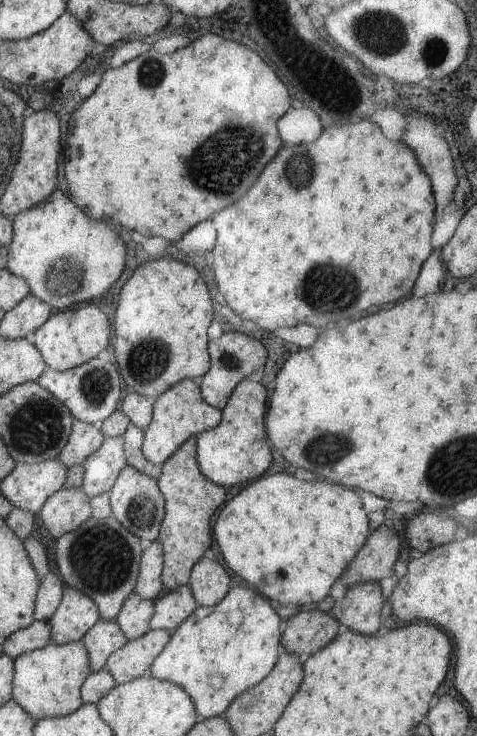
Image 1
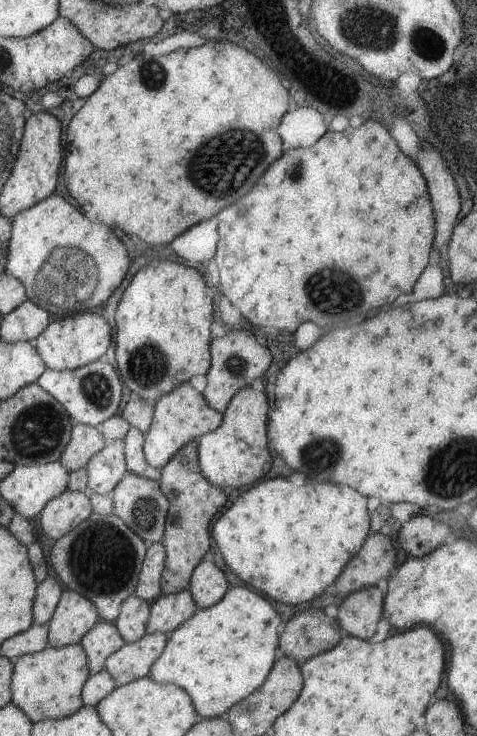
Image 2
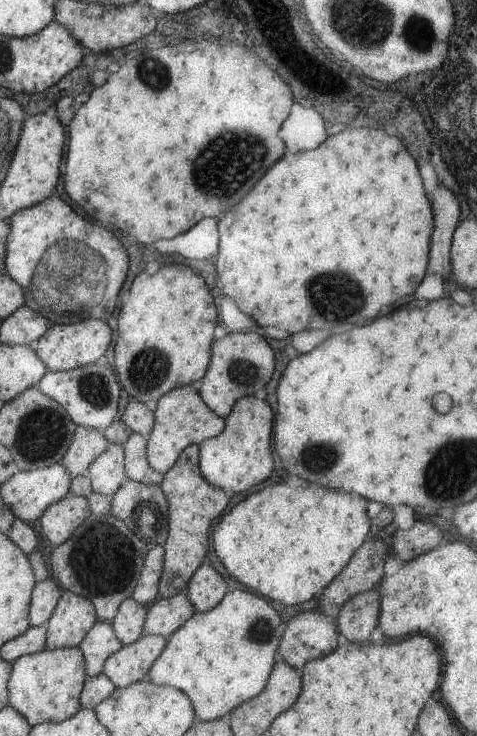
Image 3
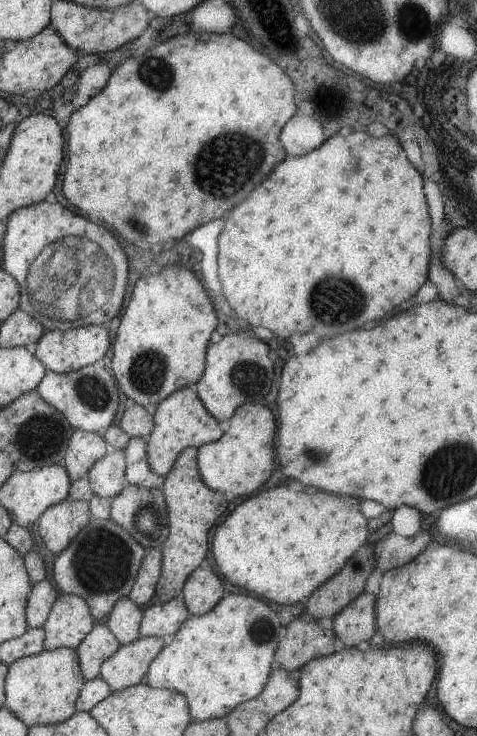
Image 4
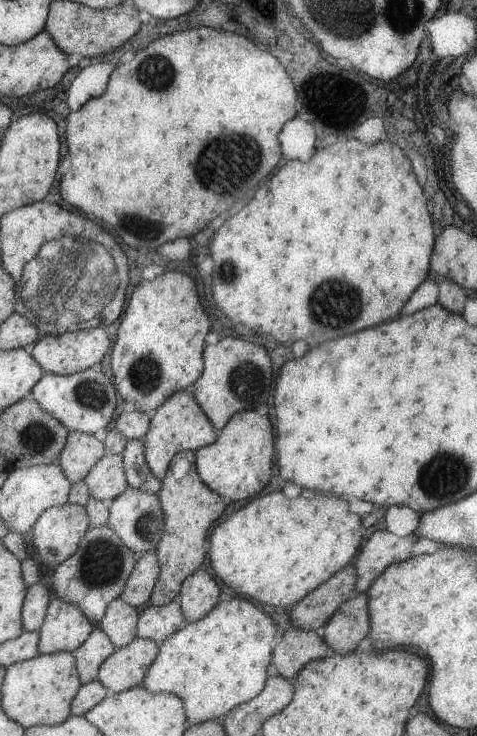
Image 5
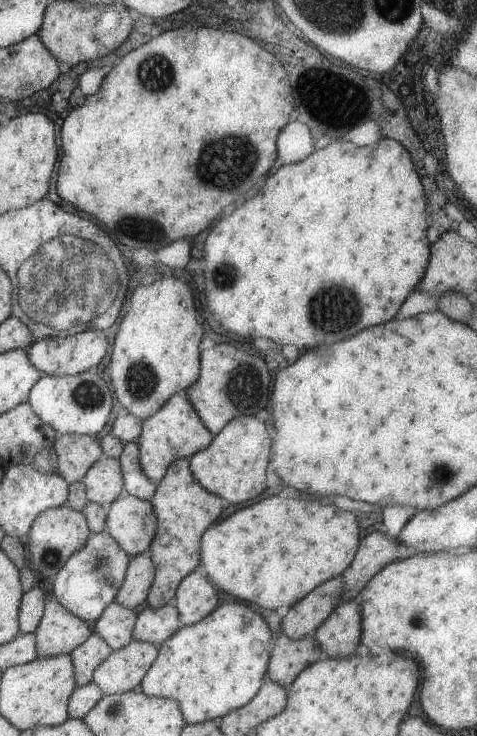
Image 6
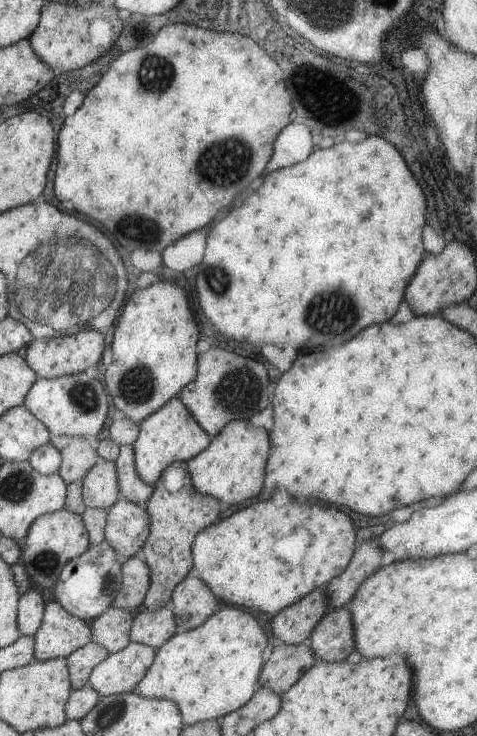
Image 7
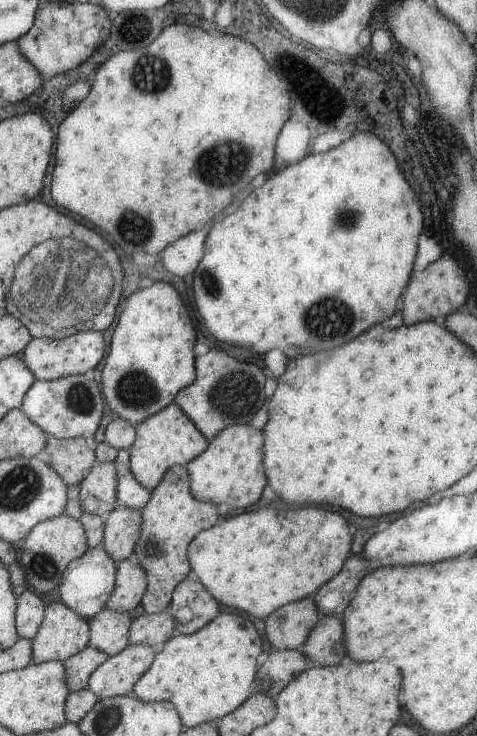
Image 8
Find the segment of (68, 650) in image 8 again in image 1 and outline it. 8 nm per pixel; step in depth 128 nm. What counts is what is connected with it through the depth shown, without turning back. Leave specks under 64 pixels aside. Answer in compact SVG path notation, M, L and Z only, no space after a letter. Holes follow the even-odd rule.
M64 585L59 604L48 620L51 625L50 642L64 645L79 641L99 616L97 606L90 598Z

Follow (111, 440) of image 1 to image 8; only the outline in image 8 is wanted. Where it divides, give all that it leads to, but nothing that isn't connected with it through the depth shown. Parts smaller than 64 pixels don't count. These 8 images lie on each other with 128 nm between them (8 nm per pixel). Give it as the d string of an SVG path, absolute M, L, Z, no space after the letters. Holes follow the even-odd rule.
M94 463L79 486L79 505L83 513L89 512L105 517L118 506L116 471L113 463Z

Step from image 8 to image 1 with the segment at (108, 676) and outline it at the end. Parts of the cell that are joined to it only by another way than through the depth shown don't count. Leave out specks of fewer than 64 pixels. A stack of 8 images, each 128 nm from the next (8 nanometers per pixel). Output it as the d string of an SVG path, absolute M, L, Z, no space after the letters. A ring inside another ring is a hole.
M149 629L139 638L125 642L107 657L105 668L117 685L149 673L153 659L169 642L170 631Z

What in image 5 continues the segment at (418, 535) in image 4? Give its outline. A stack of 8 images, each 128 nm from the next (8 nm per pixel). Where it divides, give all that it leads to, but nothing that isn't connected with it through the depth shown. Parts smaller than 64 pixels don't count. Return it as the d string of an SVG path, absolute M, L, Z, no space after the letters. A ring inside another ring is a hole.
M376 530L370 534L351 564L356 576L355 590L364 593L372 580L386 567L400 563L410 557L411 544L417 540L411 533L404 537L391 534L388 530Z

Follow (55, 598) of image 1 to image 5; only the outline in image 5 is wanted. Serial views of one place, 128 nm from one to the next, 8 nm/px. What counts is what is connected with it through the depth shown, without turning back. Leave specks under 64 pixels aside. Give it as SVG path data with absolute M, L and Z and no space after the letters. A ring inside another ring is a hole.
M35 583L27 587L21 609L21 626L24 631L38 631L49 604L45 586Z

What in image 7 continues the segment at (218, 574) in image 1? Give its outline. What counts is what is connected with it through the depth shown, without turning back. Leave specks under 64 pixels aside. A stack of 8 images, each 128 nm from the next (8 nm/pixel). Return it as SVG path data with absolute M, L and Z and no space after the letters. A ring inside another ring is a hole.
M194 573L188 574L173 588L169 605L176 616L176 632L182 633L197 628L217 610L217 599L209 587ZM187 612L189 616L179 616Z

